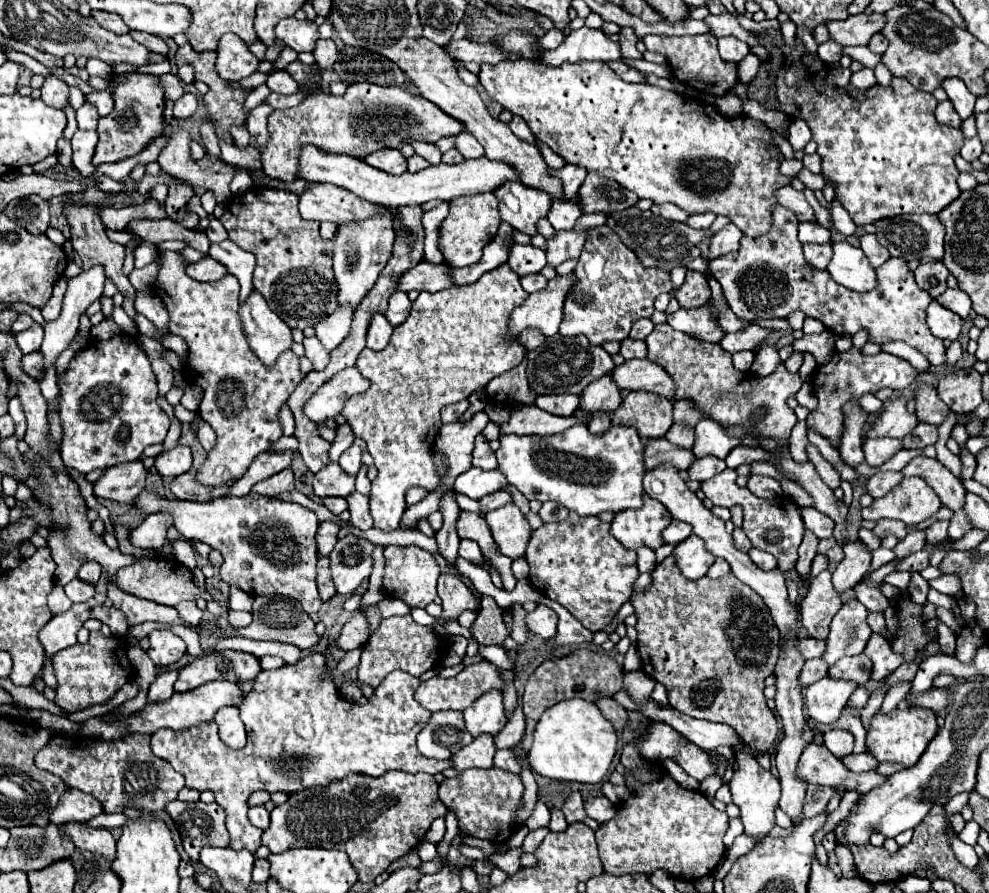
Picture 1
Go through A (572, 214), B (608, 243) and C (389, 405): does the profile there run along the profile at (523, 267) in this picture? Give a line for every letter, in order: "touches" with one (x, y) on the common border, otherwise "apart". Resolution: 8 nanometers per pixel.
A: apart
B: apart
C: touches (512, 270)

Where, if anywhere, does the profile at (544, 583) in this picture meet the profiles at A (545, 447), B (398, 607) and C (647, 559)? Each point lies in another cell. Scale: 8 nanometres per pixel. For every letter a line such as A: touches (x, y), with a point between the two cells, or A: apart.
A: touches (583, 516)
B: apart
C: touches (636, 562)

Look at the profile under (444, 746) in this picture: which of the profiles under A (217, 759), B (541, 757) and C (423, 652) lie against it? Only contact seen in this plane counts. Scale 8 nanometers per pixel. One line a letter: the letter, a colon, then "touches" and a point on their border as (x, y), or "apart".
A: touches (418, 748)
B: apart
C: apart

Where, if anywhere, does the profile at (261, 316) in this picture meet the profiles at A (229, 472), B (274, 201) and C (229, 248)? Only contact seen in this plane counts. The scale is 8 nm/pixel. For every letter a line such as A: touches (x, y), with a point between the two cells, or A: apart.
A: touches (250, 346)
B: touches (272, 309)
C: touches (247, 297)

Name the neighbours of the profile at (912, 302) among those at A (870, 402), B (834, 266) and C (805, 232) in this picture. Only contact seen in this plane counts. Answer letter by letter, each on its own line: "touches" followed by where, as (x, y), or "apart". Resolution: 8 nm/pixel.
A: apart
B: touches (852, 289)
C: touches (797, 234)

